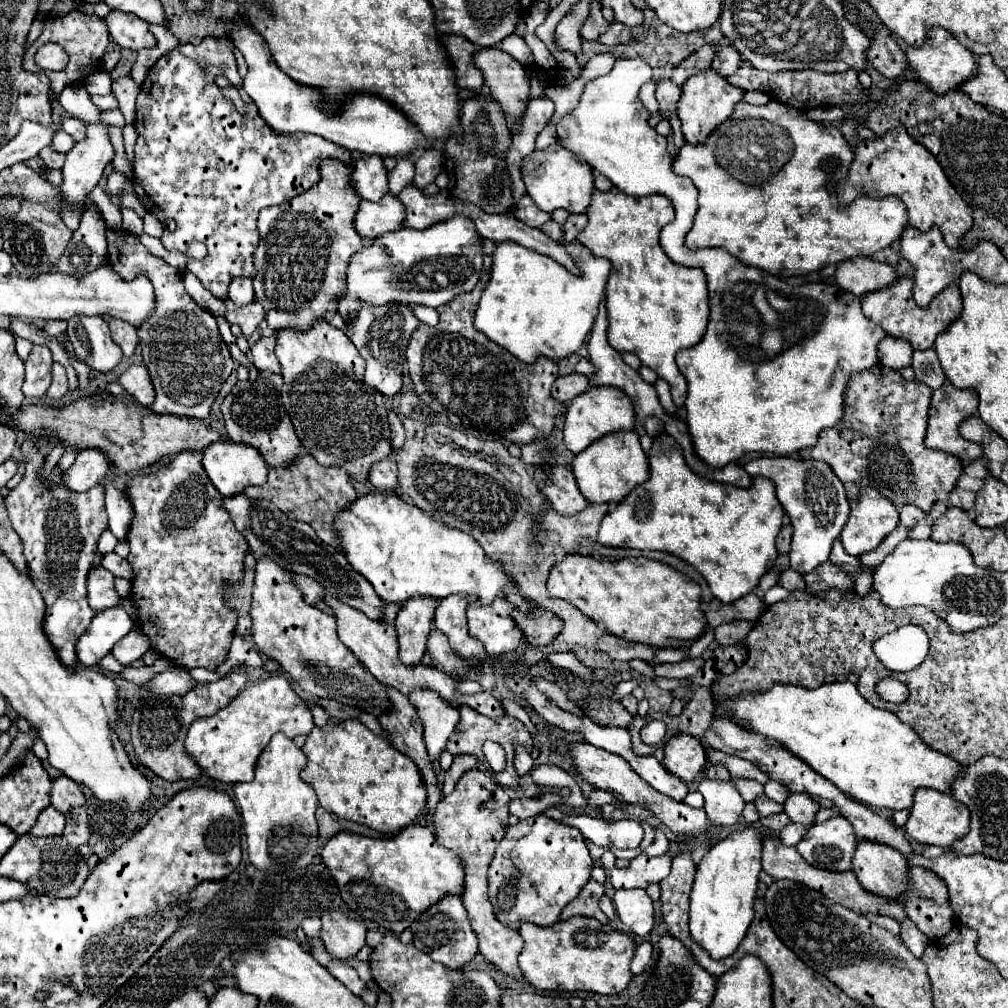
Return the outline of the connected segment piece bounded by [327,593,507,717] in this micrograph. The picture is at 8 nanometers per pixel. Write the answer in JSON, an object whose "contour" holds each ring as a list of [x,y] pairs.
{"contour":[[[327,593],[327,605],[335,611],[335,619],[337,619],[337,633],[339,633],[339,639],[351,649],[351,653],[365,665],[365,669],[377,679],[381,681],[383,685],[389,685],[389,687],[395,687],[399,689],[401,693],[409,695],[411,691],[417,691],[417,689],[431,689],[435,693],[441,695],[441,699],[445,699],[447,703],[455,705],[455,707],[461,707],[461,705],[469,705],[473,707],[475,711],[487,715],[487,717],[503,717],[507,715],[501,701],[495,699],[491,693],[475,693],[475,695],[463,695],[457,691],[457,679],[435,669],[435,667],[429,667],[429,665],[415,665],[415,667],[407,667],[399,661],[397,657],[397,651],[399,651],[399,645],[397,645],[397,639],[395,639],[395,627],[393,625],[387,625],[383,621],[375,621],[375,619],[369,619],[365,613],[361,611],[355,611],[353,607],[347,607],[345,603],[339,603],[339,599],[331,597]]]}

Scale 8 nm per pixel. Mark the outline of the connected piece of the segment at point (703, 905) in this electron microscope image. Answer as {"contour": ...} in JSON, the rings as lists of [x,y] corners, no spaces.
{"contour":[[[743,827],[711,845],[697,865],[697,875],[691,891],[689,931],[693,939],[709,951],[713,959],[729,957],[741,943],[751,925],[753,899],[757,893],[757,875],[761,871],[765,833],[755,827]]]}

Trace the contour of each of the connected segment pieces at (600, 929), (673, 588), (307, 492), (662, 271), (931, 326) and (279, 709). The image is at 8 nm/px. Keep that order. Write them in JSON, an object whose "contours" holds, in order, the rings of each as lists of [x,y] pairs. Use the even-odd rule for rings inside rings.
{"contours":[[[[571,917],[551,927],[523,923],[519,935],[525,941],[519,953],[519,969],[523,977],[541,991],[591,991],[601,995],[617,995],[631,981],[631,957],[635,941],[627,933],[609,931],[591,917]]],[[[569,553],[551,569],[547,591],[551,597],[561,597],[575,605],[589,619],[603,623],[609,633],[659,649],[683,647],[679,643],[697,639],[707,627],[705,615],[699,611],[699,585],[673,567],[647,557],[609,561],[593,555]]],[[[305,453],[289,467],[279,467],[279,469],[271,467],[265,485],[247,487],[243,493],[249,499],[265,499],[275,503],[285,515],[291,515],[291,519],[309,523],[323,543],[343,551],[339,533],[333,527],[335,515],[345,511],[357,499],[351,477],[347,475],[347,471],[343,471],[343,467],[323,467],[309,453]]],[[[619,189],[599,191],[591,195],[591,205],[587,207],[589,223],[577,235],[577,241],[583,243],[595,257],[607,257],[613,263],[609,283],[607,283],[607,339],[617,351],[635,353],[643,365],[651,367],[659,377],[667,379],[673,395],[673,403],[679,411],[685,407],[687,399],[687,381],[675,365],[675,353],[685,347],[693,347],[701,341],[707,319],[709,319],[709,301],[707,301],[707,279],[703,271],[691,269],[685,265],[673,263],[659,245],[659,231],[673,219],[675,211],[671,201],[665,195],[653,193],[645,197],[631,197]]],[[[901,275],[891,285],[867,293],[863,297],[861,305],[863,305],[865,317],[869,317],[871,321],[879,323],[887,331],[887,335],[909,341],[913,345],[913,349],[929,349],[929,347],[935,345],[937,335],[953,319],[959,317],[959,311],[961,311],[961,293],[959,293],[957,283],[951,283],[951,287],[947,287],[939,295],[935,295],[935,299],[929,303],[929,307],[919,307],[915,303],[913,295],[911,295],[911,279],[905,277],[905,275]]],[[[273,673],[271,677],[243,689],[215,715],[195,719],[189,727],[185,749],[211,779],[223,783],[251,781],[257,757],[275,733],[285,733],[293,739],[297,735],[309,735],[311,727],[315,727],[315,723],[307,703],[293,691],[283,673]]]]}

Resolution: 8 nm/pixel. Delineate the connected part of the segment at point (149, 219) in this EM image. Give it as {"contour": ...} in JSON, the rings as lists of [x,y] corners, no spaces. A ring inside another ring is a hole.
{"contour":[[[147,213],[145,215],[145,233],[147,235],[151,235],[151,237],[161,237],[161,233],[163,233],[163,225],[159,223],[159,219],[155,219],[155,215],[151,215],[151,213]]]}

